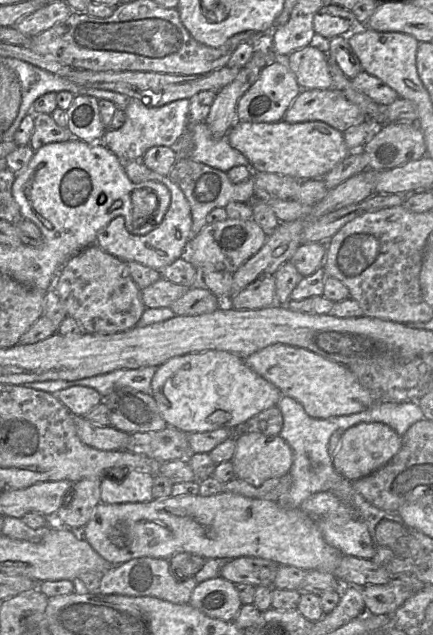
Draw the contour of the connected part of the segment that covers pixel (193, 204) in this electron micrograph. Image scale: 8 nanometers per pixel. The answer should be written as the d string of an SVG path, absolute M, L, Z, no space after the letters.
M179 156L168 177L179 186L189 202L192 217L191 238L197 235L207 223L207 215L215 208L225 208L230 202L249 203L254 198L254 182L250 177L233 183L226 172L197 162L186 156Z

